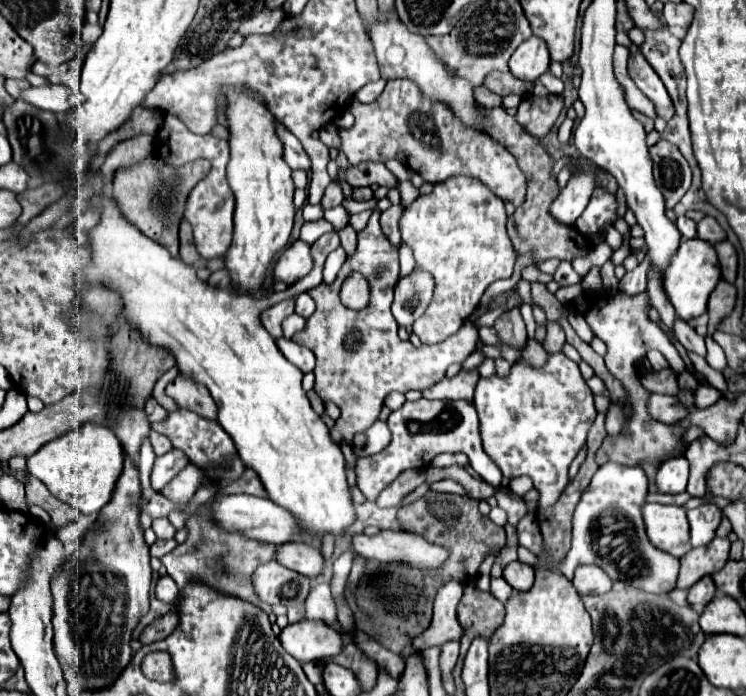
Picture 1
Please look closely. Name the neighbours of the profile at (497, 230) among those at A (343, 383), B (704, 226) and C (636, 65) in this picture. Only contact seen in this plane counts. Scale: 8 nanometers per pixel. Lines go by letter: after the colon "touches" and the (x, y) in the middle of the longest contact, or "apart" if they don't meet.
A: touches (447, 336)
B: apart
C: apart

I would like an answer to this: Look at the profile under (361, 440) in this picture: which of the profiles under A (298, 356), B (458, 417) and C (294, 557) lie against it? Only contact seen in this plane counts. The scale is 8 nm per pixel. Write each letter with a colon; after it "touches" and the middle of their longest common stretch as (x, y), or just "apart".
A: apart
B: touches (387, 444)
C: apart

